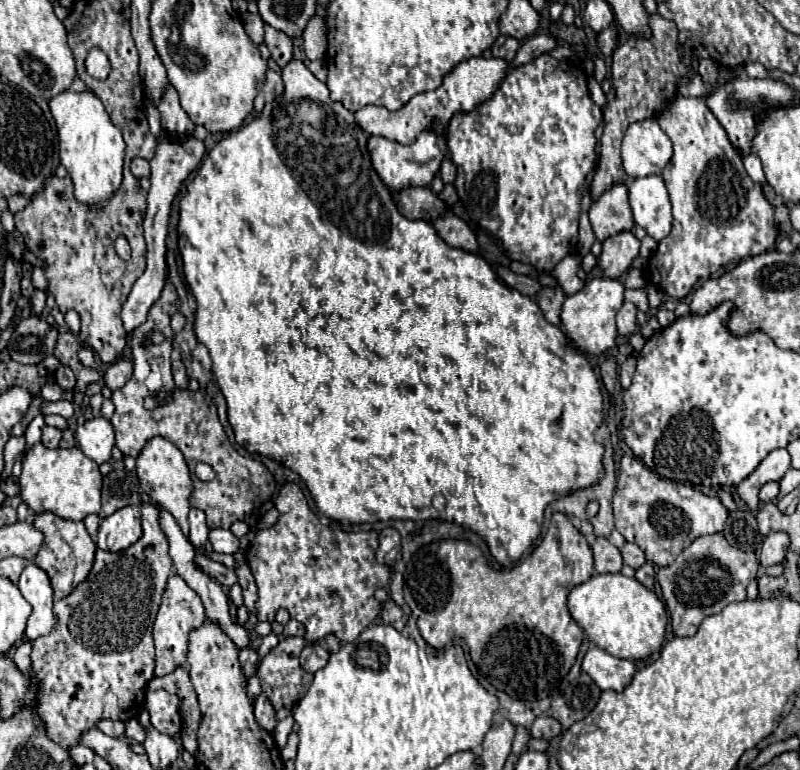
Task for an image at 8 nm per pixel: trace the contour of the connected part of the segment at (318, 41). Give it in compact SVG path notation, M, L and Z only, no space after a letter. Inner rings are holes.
M313 15L303 31L303 41L305 41L305 53L309 61L317 61L325 57L327 51L327 27L323 17Z

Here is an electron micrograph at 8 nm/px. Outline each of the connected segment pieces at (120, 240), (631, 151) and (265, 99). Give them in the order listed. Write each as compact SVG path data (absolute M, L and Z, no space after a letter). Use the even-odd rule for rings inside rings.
M119 235L119 237L113 241L113 247L115 247L115 251L117 251L117 255L119 255L121 259L129 259L129 257L131 257L131 247L129 247L129 243L127 243L127 239L125 239L123 235Z
M655 119L631 123L623 137L621 159L629 179L661 175L671 159L671 141Z
M269 69L269 71L267 71L265 87L259 91L259 95L257 95L257 99L255 99L255 111L261 113L263 107L265 107L265 103L269 103L269 101L273 101L275 97L279 97L279 95L283 93L283 89L285 89L285 85L283 85L281 75Z

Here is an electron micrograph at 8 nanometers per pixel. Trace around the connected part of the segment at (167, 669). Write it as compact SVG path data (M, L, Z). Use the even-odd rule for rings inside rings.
M171 575L163 591L163 601L161 601L157 619L153 623L153 639L155 639L155 651L157 651L157 665L155 665L157 677L173 673L179 665L185 663L189 631L193 627L199 627L203 621L205 621L205 609L203 609L201 597L179 575Z

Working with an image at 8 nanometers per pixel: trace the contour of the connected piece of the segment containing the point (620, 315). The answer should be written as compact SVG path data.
M625 301L623 307L617 311L617 333L619 335L631 335L637 331L635 315L637 315L637 307L633 303Z

